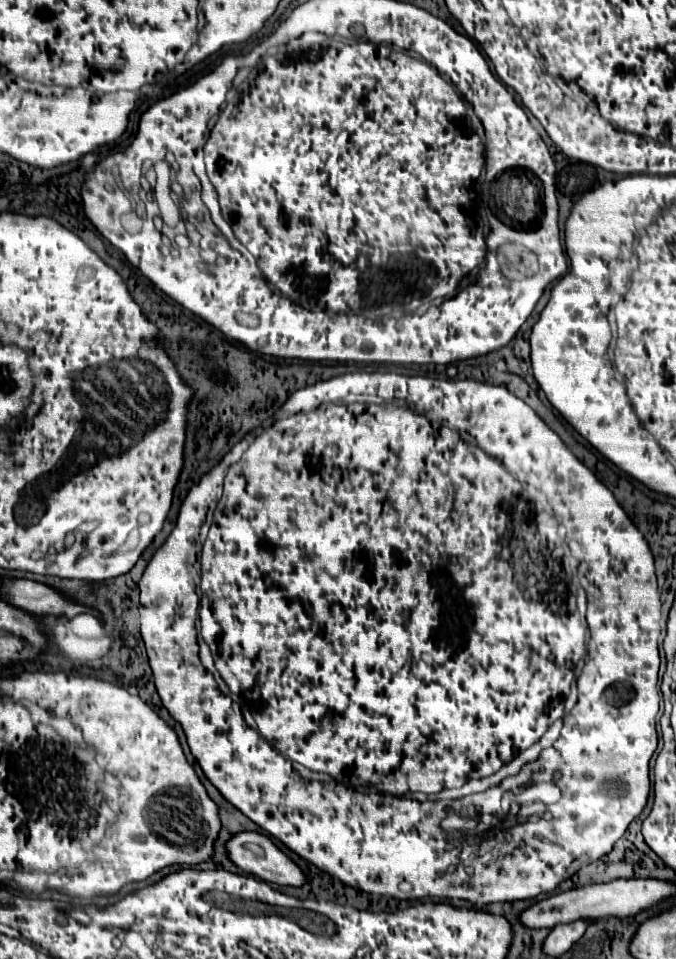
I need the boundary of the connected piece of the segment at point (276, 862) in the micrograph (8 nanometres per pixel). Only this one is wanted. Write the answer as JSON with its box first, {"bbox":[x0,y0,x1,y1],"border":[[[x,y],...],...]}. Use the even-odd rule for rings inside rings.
{"bbox":[228,833,306,887],"border":[[[240,833],[228,841],[230,859],[246,873],[260,877],[266,883],[302,887],[306,875],[286,857],[266,835]]]}

